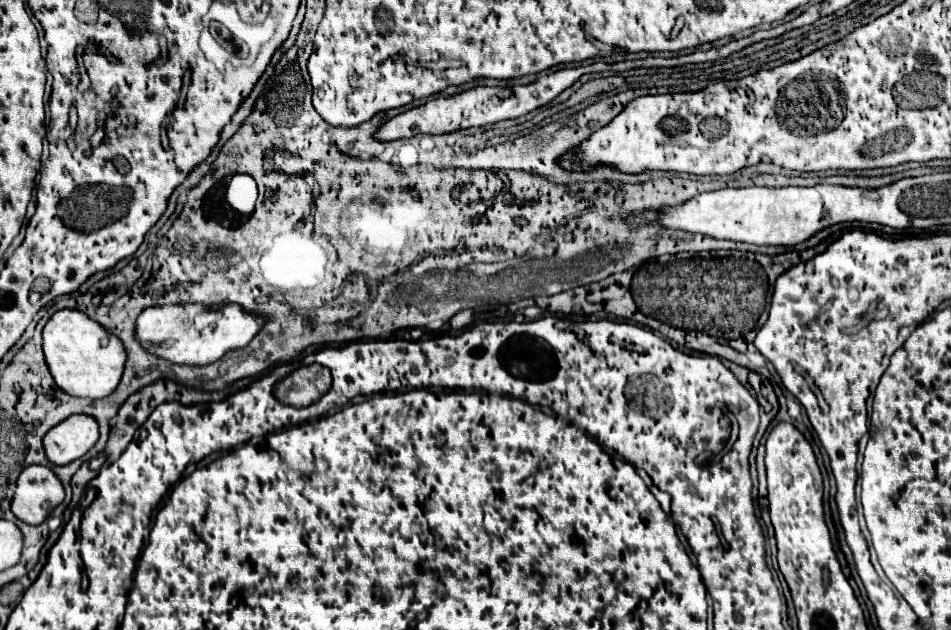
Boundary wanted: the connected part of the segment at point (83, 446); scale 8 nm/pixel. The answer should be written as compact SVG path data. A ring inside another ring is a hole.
M71 415L55 425L45 437L45 457L53 465L67 465L83 457L99 439L99 427L89 415Z

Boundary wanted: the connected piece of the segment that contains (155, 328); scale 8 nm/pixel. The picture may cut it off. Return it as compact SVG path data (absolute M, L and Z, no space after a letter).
M163 305L149 307L137 317L135 339L155 357L187 367L207 367L219 361L225 353L243 349L261 329L263 319L245 313L239 305Z

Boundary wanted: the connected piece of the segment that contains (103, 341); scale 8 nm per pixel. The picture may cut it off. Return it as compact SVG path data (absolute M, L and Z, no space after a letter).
M77 309L57 311L43 329L43 353L55 385L71 397L103 399L119 385L125 351L121 341Z

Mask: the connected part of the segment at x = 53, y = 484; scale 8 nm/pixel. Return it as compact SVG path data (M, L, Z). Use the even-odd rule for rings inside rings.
M31 465L23 469L17 479L11 511L19 521L27 525L39 525L63 501L63 497L65 491L55 473L47 467Z

